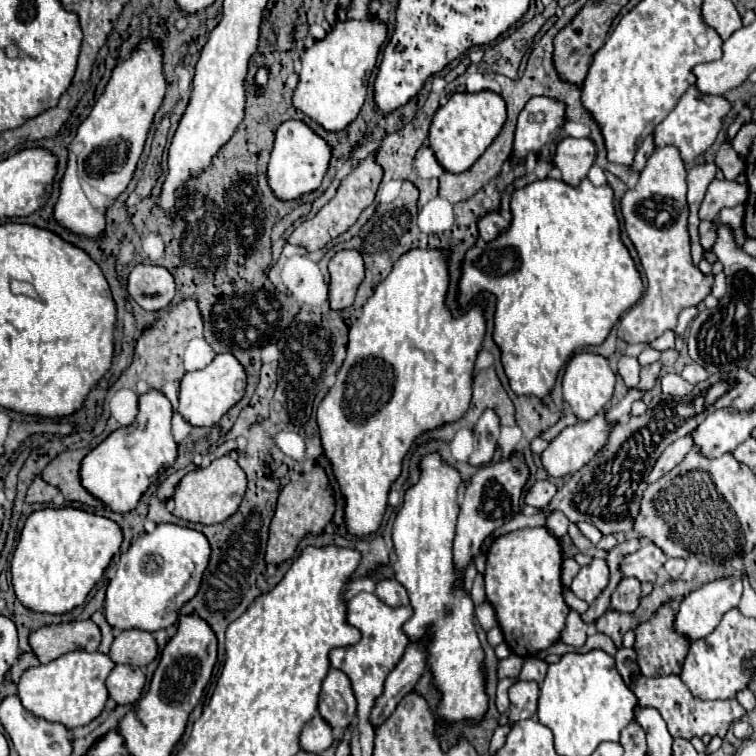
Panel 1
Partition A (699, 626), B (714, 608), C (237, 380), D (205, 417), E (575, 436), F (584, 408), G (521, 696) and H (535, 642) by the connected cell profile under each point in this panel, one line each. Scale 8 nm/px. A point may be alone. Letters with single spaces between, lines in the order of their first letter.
A B
C D
E
F
G
H

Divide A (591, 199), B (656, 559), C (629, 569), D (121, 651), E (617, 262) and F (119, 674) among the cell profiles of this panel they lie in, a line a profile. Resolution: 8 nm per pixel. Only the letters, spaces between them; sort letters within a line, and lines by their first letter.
A E
B C
D
F

